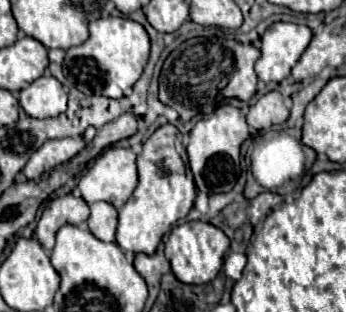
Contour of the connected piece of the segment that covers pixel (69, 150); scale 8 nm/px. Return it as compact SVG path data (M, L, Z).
M82 136L78 138L60 138L60 140L50 140L44 142L26 162L26 166L22 168L24 176L28 180L40 180L40 176L44 172L50 172L52 168L68 162L70 158L74 158L82 148L86 146L86 142L82 140Z

